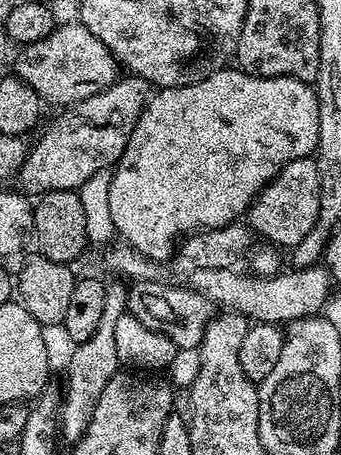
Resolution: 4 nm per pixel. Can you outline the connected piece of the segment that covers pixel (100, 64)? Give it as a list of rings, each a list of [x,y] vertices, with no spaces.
[[[80,23],[59,24],[44,39],[32,43],[18,61],[17,76],[27,81],[43,102],[69,107],[84,99],[92,99],[100,91],[113,85],[120,76],[117,58]]]

